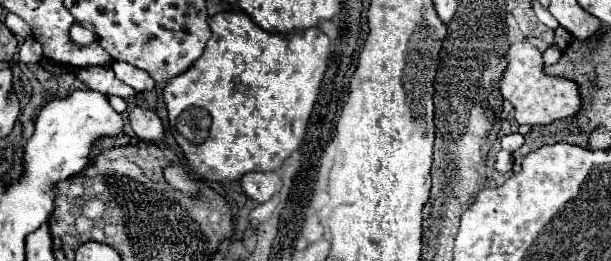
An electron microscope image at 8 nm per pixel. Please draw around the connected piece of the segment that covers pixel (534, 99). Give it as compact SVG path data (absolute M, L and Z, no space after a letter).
M522 40L522 42L512 44L506 58L508 58L508 70L500 80L500 92L508 102L512 102L518 124L530 124L530 126L550 124L554 120L568 118L570 114L578 110L580 106L578 86L574 86L574 82L564 80L564 78L546 76L542 72L544 68L542 54L530 42Z

